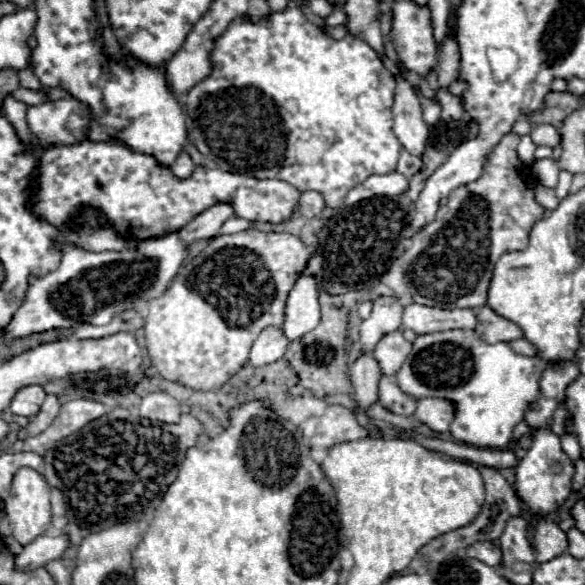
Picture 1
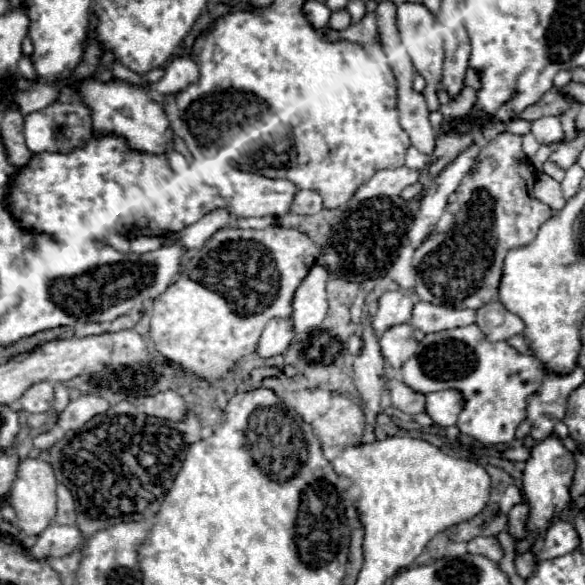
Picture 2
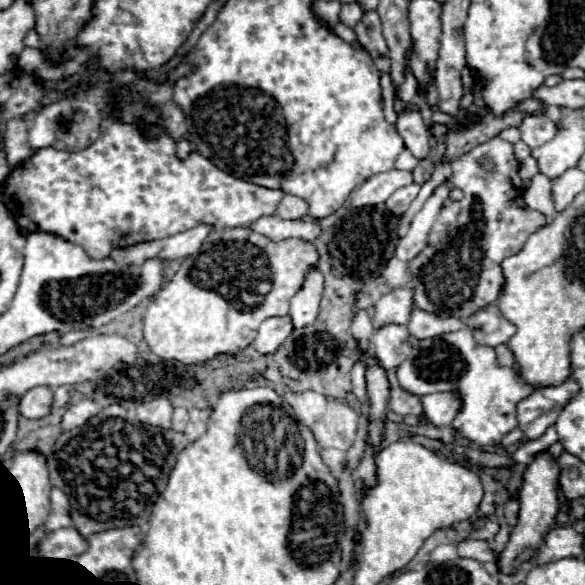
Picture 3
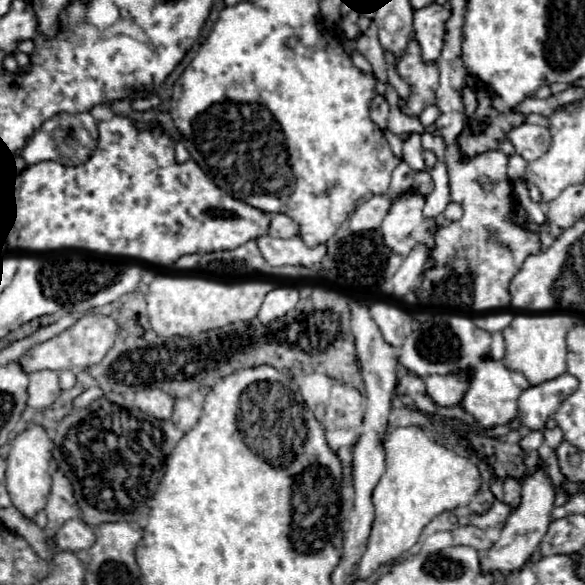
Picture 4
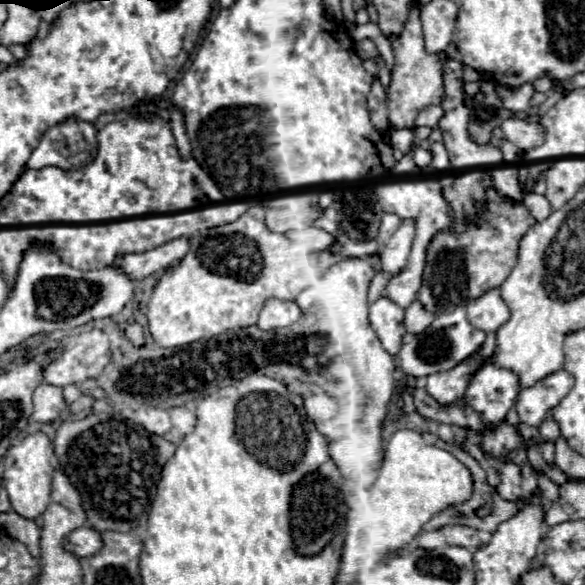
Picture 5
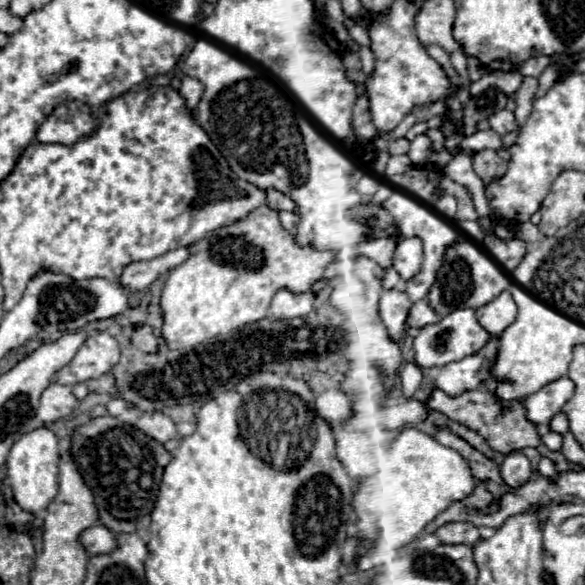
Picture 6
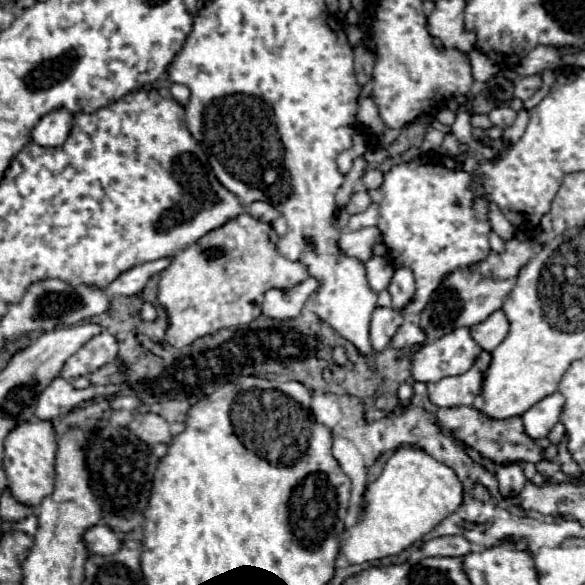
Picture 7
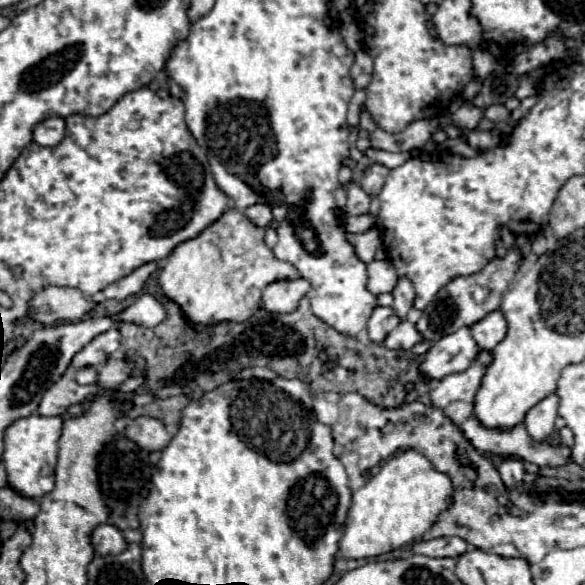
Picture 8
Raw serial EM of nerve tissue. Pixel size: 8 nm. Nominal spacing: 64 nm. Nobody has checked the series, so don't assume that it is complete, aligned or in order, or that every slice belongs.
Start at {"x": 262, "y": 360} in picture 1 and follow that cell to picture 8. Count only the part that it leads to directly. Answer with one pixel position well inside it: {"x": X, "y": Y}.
{"x": 282, "y": 296}

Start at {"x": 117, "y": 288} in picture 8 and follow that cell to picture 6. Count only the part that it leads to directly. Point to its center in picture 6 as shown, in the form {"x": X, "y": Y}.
{"x": 139, "y": 277}

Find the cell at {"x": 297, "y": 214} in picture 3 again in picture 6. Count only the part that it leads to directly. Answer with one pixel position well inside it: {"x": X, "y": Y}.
{"x": 277, "y": 201}

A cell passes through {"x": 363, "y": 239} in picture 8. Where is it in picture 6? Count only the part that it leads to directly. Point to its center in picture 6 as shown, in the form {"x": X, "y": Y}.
{"x": 232, "y": 274}

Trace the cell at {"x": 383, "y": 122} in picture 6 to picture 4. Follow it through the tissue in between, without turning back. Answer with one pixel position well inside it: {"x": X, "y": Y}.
{"x": 422, "y": 76}

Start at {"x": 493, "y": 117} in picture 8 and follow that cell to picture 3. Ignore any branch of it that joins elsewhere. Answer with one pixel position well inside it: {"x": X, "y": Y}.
{"x": 535, "y": 130}

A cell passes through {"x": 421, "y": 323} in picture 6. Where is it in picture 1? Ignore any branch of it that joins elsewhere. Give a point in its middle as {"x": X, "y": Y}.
{"x": 419, "y": 319}

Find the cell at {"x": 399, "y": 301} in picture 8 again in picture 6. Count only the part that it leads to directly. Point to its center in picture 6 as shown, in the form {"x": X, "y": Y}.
{"x": 407, "y": 262}

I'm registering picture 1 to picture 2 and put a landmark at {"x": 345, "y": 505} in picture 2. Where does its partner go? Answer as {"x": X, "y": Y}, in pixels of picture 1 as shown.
{"x": 339, "y": 509}

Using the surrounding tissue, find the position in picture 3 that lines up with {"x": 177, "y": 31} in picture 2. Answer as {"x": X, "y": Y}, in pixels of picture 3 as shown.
{"x": 183, "y": 27}

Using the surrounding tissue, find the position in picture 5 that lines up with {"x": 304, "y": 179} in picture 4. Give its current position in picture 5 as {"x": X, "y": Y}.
{"x": 303, "y": 175}

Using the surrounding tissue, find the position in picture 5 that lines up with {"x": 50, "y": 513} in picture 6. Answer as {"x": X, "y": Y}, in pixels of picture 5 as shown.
{"x": 45, "y": 514}

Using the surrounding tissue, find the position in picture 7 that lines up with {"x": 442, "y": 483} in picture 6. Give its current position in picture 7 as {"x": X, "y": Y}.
{"x": 438, "y": 497}

